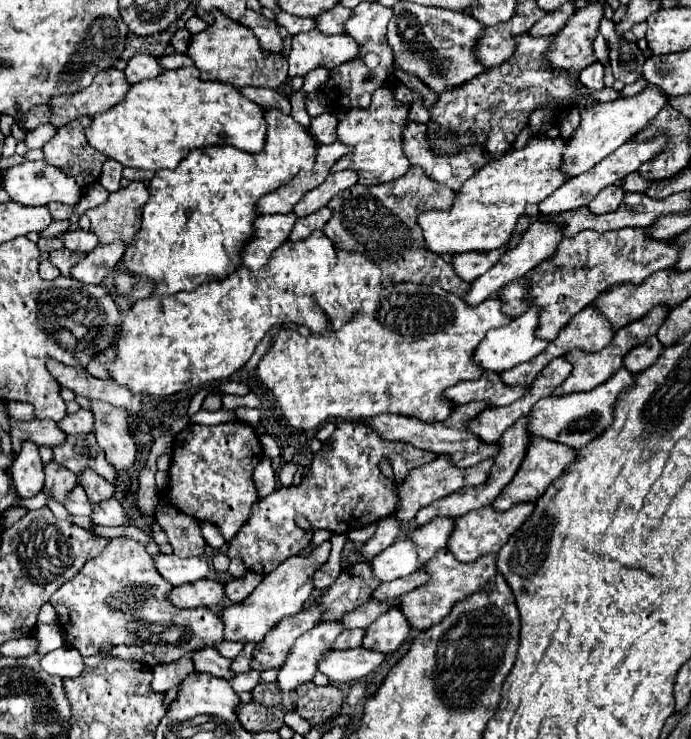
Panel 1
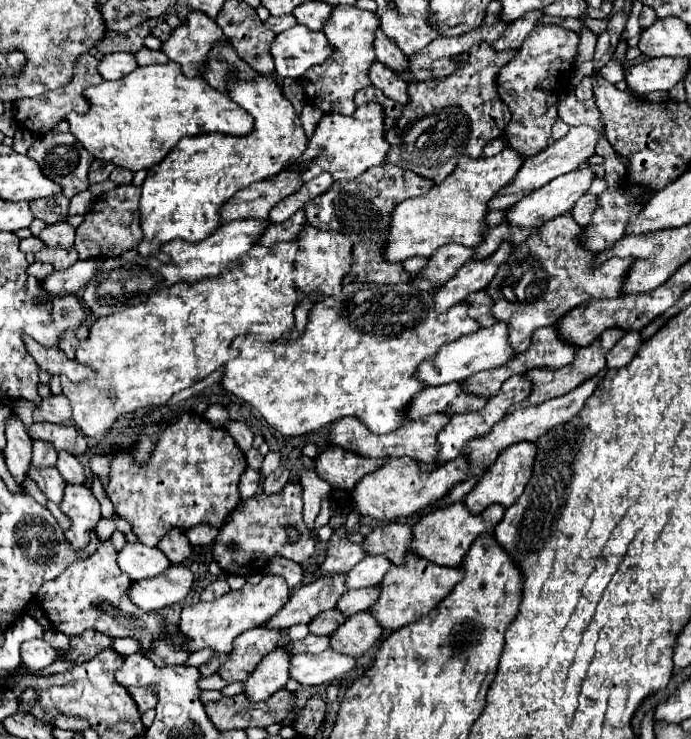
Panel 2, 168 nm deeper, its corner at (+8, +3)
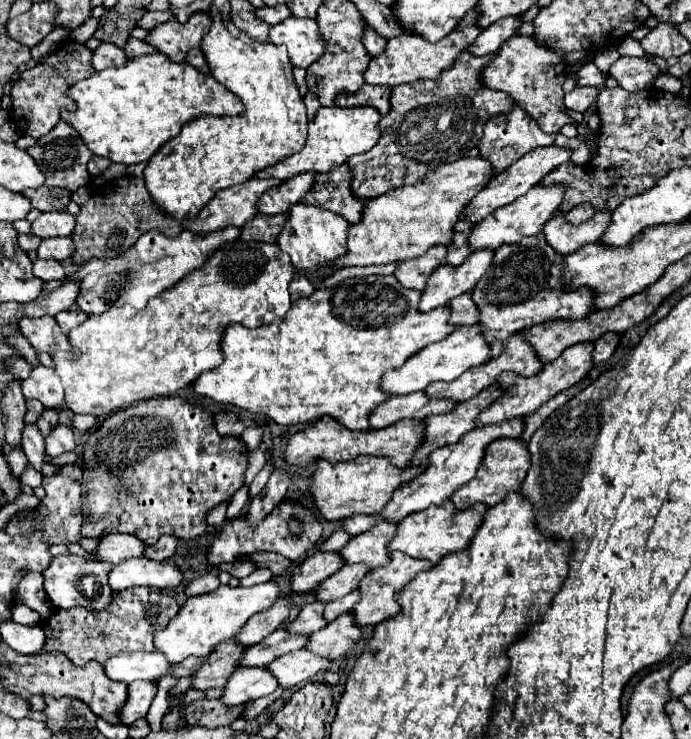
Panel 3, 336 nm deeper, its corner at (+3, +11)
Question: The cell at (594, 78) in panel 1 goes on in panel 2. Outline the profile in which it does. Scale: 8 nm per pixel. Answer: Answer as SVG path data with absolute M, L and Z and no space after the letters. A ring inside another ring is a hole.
M585 77L577 87L575 87L575 95L579 101L587 101L593 97L593 91L591 91L591 79Z

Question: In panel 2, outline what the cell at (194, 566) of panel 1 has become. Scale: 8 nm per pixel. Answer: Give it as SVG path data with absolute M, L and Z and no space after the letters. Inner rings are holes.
M125 543L117 553L117 565L131 579L155 577L169 569L169 561L159 549L145 547L141 543Z

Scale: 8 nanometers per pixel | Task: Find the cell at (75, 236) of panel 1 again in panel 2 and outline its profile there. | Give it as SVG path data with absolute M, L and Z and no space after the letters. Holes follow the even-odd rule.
M67 221L53 223L53 225L47 225L47 227L39 233L39 239L41 239L47 247L71 249L71 247L73 247L73 241L75 241L75 229L73 229Z

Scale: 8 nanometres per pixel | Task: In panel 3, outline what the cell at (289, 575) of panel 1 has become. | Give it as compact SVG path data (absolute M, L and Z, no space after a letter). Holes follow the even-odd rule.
M266 581L260 585L252 585L252 587L220 585L216 591L208 595L188 597L188 601L180 607L178 617L174 617L174 621L170 621L170 625L162 629L158 637L154 637L154 645L160 653L168 657L170 663L180 663L188 655L206 657L222 641L236 637L236 633L254 613L270 609L270 605L278 597L280 597L280 587L276 581Z

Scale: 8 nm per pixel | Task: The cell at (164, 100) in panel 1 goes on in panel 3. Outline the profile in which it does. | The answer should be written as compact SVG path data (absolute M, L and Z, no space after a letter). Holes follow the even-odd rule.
M162 53L142 55L136 59L130 59L126 67L114 67L106 71L94 73L90 79L78 81L68 91L70 97L78 103L76 111L62 113L62 119L68 121L86 141L88 149L94 155L108 157L114 163L142 163L150 161L150 157L170 139L174 139L182 125L186 125L192 119L198 119L202 115L242 115L244 105L242 101L230 93L224 85L220 85L212 75L204 75L198 69L194 69L188 63L174 63L170 57L164 57Z

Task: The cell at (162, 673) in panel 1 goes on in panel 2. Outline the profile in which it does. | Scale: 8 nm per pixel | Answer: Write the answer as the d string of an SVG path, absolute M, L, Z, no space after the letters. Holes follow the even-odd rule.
M129 687L127 689L129 695L133 697L133 701L137 703L139 713L143 715L147 709L153 709L157 705L157 695L149 689L149 687Z

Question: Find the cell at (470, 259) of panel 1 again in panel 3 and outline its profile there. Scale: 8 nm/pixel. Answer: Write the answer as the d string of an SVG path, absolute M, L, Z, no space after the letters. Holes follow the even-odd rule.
M434 245L426 255L416 257L416 259L406 259L398 265L398 269L394 271L394 277L410 289L426 289L430 275L434 273L434 269L438 265L444 263L448 255L448 247L446 245Z

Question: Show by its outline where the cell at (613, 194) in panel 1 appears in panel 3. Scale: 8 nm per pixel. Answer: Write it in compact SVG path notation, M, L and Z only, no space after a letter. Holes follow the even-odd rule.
M580 203L580 205L572 207L572 209L566 213L566 219L568 219L572 225L580 225L580 223L588 221L592 215L594 215L594 205L590 205L590 203Z

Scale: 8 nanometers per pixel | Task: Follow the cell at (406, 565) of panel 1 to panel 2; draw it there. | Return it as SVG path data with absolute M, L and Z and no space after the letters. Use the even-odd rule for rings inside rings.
M365 557L361 559L345 577L345 587L349 589L363 589L363 587L373 587L377 585L391 563L385 557Z

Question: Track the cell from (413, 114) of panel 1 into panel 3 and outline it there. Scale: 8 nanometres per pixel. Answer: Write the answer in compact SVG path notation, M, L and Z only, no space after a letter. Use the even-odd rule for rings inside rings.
M366 27L362 41L364 41L366 51L368 51L372 57L378 57L378 55L382 55L382 53L386 51L386 41L384 41L384 37L378 37L378 33L374 33L370 27Z

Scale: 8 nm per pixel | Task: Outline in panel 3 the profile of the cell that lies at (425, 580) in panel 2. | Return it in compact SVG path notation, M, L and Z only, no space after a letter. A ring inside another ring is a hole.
M392 551L392 561L384 567L372 569L370 575L366 575L366 579L362 581L362 585L360 585L362 601L358 601L358 605L352 609L356 613L356 621L360 621L360 625L378 625L382 621L398 617L398 613L402 613L402 607L398 605L400 591L414 579L416 573L430 571L430 569L432 569L430 561L414 559L402 551Z

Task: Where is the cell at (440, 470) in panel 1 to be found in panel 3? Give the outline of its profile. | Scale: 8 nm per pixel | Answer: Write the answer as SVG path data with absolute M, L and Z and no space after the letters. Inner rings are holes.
M362 455L354 461L346 461L342 465L330 465L326 459L318 461L318 469L312 477L310 489L314 495L314 501L320 509L320 513L328 519L340 519L350 517L354 513L366 513L366 515L378 515L386 509L386 505L392 501L392 495L402 485L416 479L424 469L422 467L396 467L388 457L376 457L376 455Z

